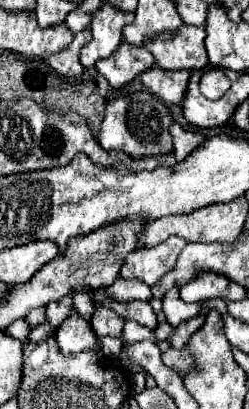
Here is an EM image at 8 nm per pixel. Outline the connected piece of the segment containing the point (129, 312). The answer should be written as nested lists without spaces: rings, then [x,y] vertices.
[[[100,289],[96,291],[94,296],[99,304],[113,309],[124,320],[133,320],[143,326],[147,326],[151,330],[156,328],[158,324],[156,314],[148,302],[134,301],[128,304],[110,302],[106,298],[106,294]]]

